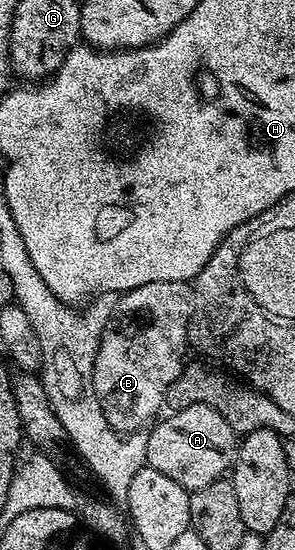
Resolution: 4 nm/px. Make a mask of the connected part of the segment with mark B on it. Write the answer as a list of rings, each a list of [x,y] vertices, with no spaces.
[[[169,280],[148,282],[140,286],[140,289],[142,292],[137,292],[134,288],[134,296],[126,296],[126,304],[120,304],[122,316],[118,316],[118,320],[110,320],[107,324],[105,332],[102,333],[106,344],[101,341],[98,343],[94,363],[94,389],[104,410],[104,418],[117,432],[123,434],[145,429],[163,411],[161,408],[166,404],[168,386],[182,373],[184,361],[187,359],[185,356],[190,327],[191,285],[185,280]]]

